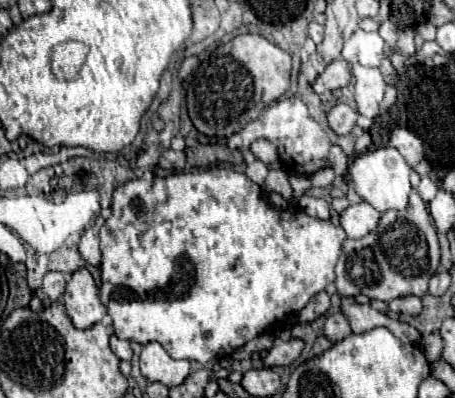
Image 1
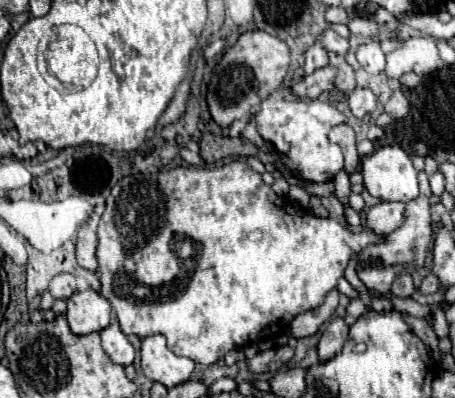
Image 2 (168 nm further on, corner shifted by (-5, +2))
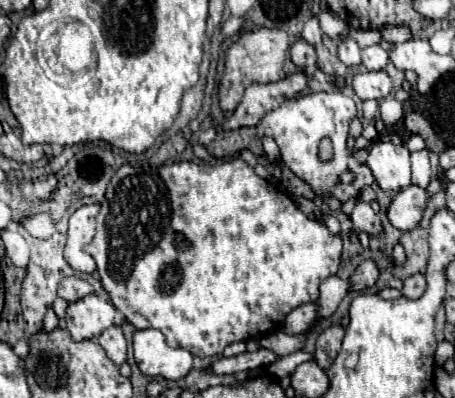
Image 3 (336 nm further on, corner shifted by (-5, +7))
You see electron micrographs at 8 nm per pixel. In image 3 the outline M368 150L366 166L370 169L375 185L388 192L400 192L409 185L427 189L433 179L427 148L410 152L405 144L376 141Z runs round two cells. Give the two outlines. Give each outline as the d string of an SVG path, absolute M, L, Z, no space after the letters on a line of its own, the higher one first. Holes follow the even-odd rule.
M376 141L368 150L366 166L370 169L375 185L388 192L400 192L411 185L410 151L405 144Z
M427 148L418 152L410 152L411 161L411 185L417 188L427 189L430 180L433 179L429 151Z

